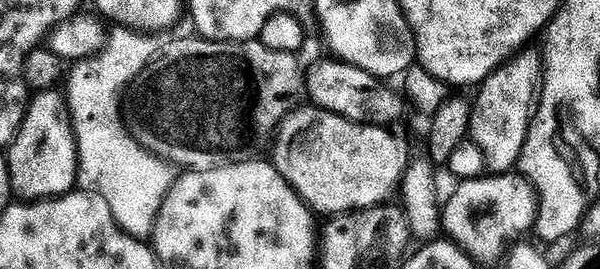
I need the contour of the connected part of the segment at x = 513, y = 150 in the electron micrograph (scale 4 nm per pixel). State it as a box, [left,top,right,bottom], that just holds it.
[469,54,542,174]

